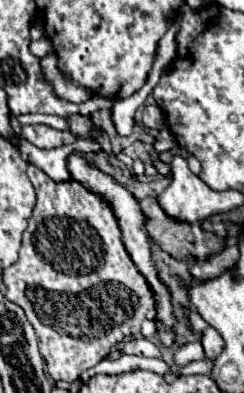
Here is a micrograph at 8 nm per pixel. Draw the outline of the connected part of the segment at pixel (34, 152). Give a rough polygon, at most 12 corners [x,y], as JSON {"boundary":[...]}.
{"boundary":[[21,140],[21,156],[55,182],[71,178],[65,158],[71,146],[39,150]]}

